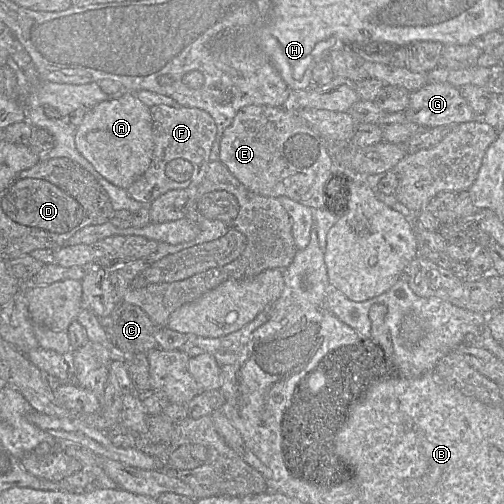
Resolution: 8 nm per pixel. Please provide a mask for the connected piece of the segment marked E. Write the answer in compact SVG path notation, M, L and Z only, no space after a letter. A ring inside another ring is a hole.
M249 105L241 108L233 118L230 126L224 131L220 142L219 161L250 192L275 197L286 196L312 209L329 207L339 211L343 206L340 190L338 195L331 195L330 183L339 184L346 180L330 178L333 171L333 160L325 142L297 115L285 107Z

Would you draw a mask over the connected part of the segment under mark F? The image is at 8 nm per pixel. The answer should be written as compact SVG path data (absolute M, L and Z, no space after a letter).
M155 105L150 108L154 152L147 170L126 190L141 203L151 204L162 194L175 189L201 185L210 162L209 156L217 128L209 113L198 108Z

